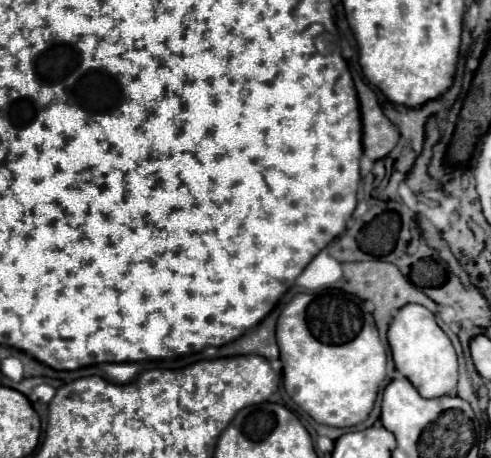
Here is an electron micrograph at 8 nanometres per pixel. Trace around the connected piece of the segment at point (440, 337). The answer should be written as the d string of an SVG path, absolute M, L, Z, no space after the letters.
M408 303L404 305L394 321L388 327L388 345L392 351L392 359L396 369L414 383L418 393L426 399L450 395L458 381L458 363L456 352L446 333L436 323L434 313L430 313L426 307Z

